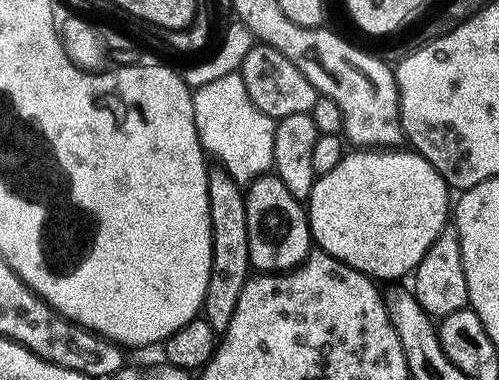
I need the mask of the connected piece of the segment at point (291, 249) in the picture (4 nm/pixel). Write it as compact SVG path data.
M276 174L257 178L245 193L250 265L259 273L282 274L295 270L314 248L309 215Z

